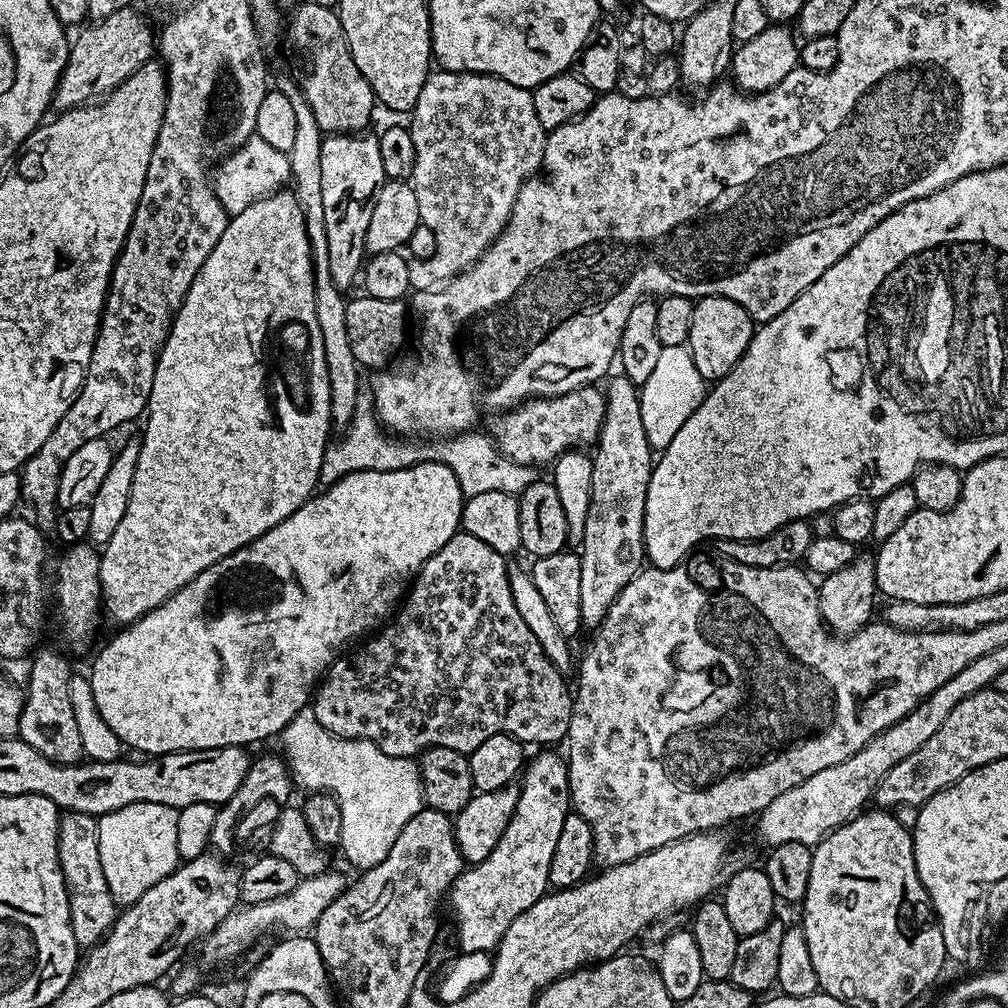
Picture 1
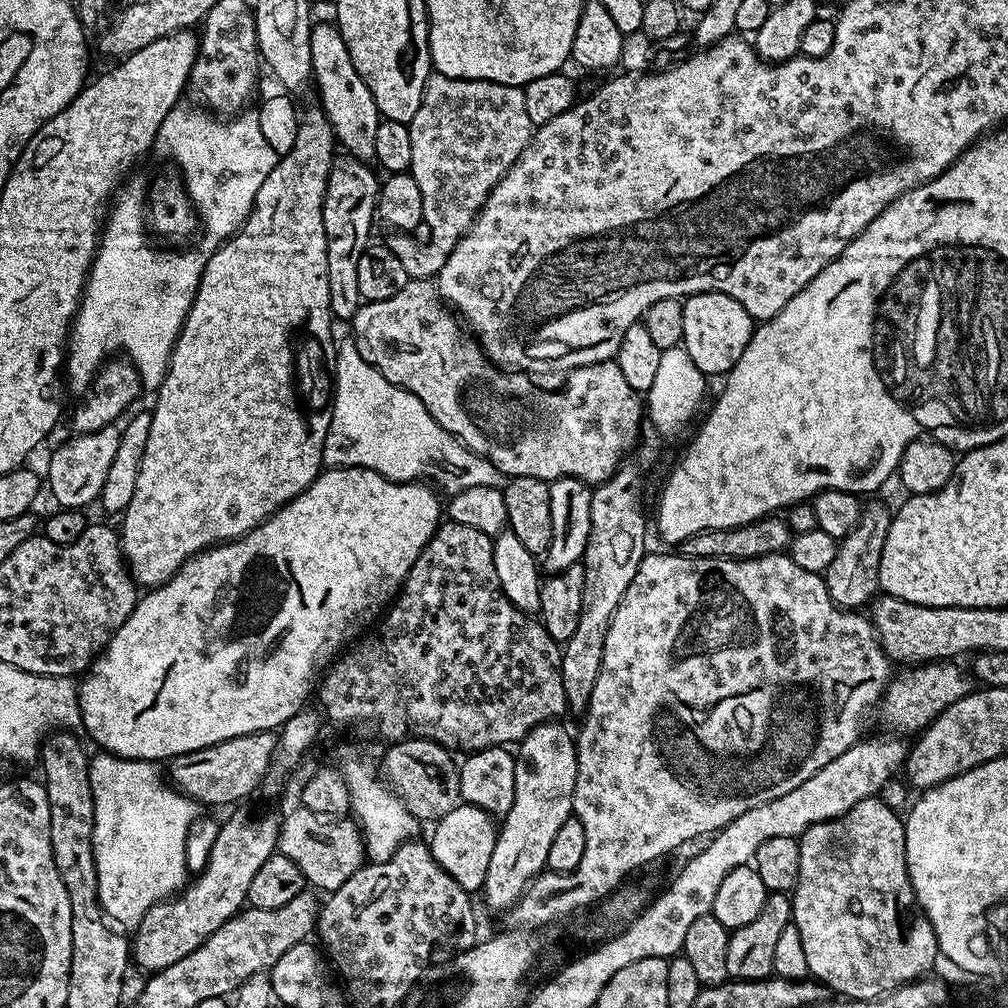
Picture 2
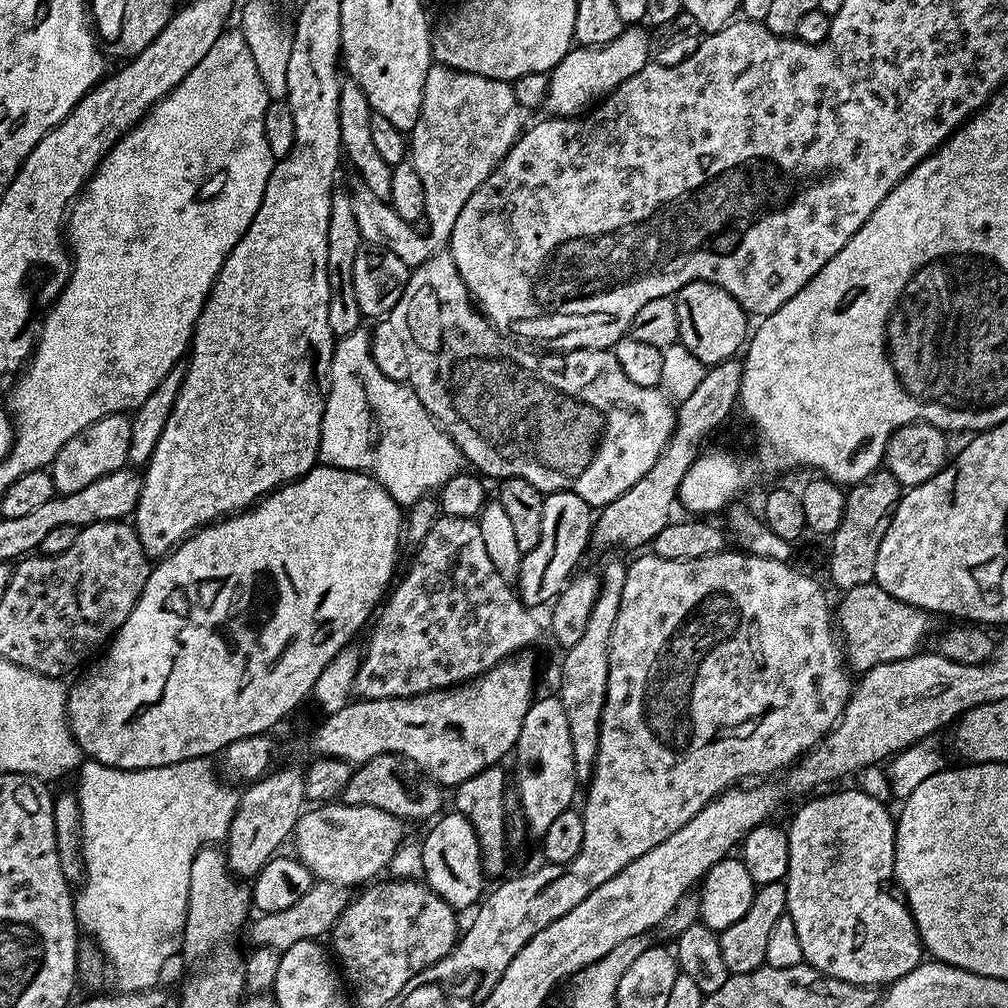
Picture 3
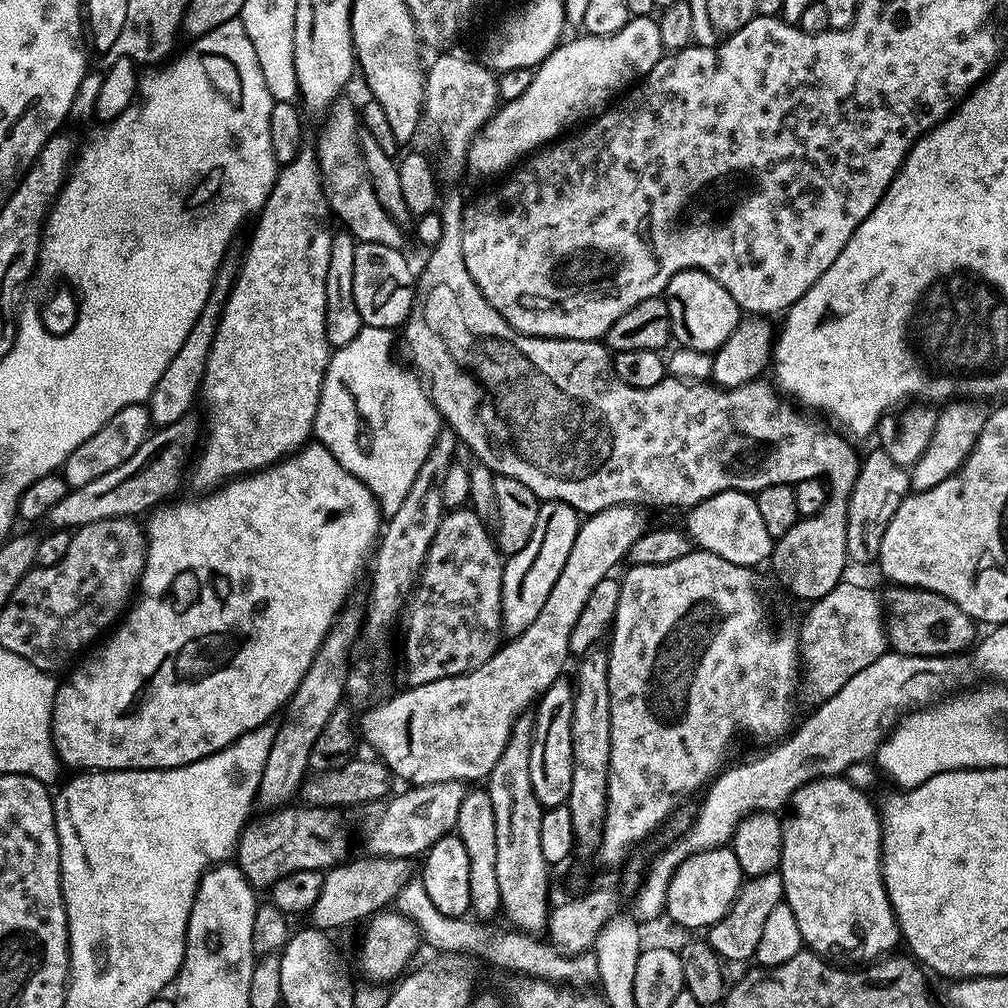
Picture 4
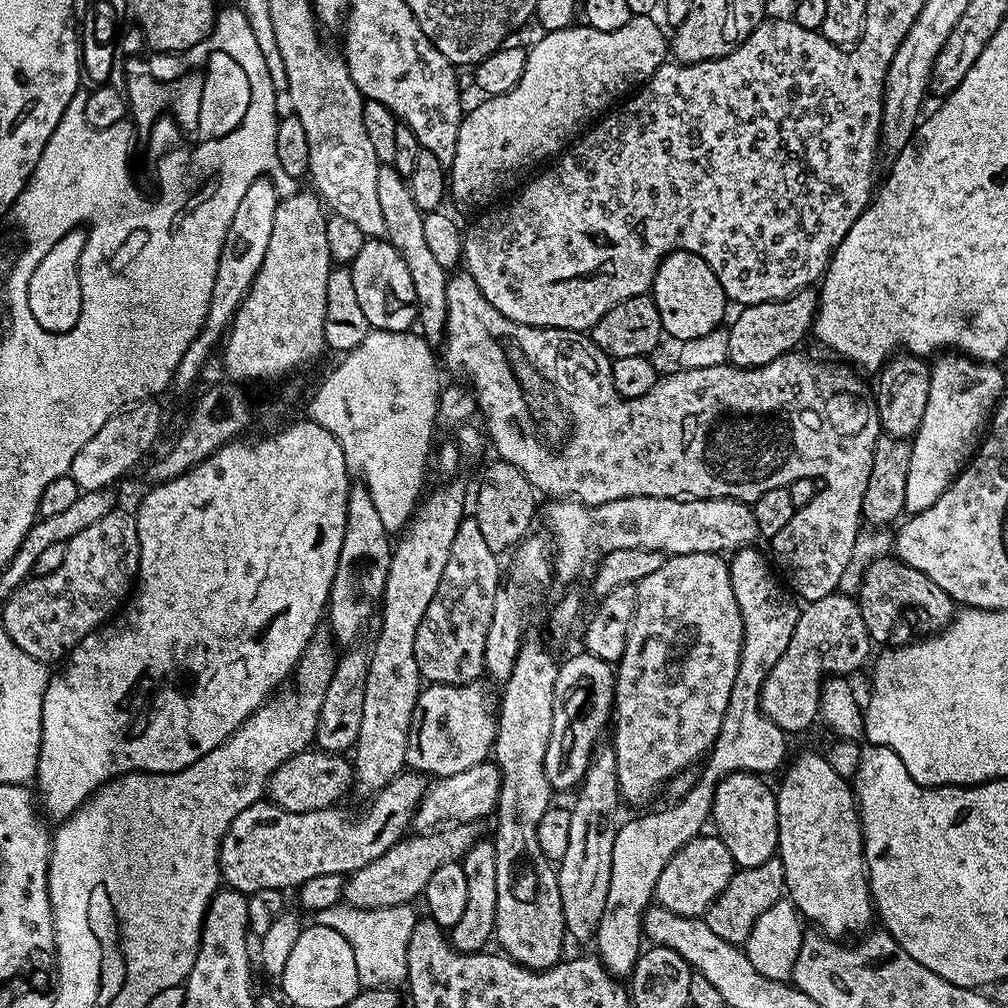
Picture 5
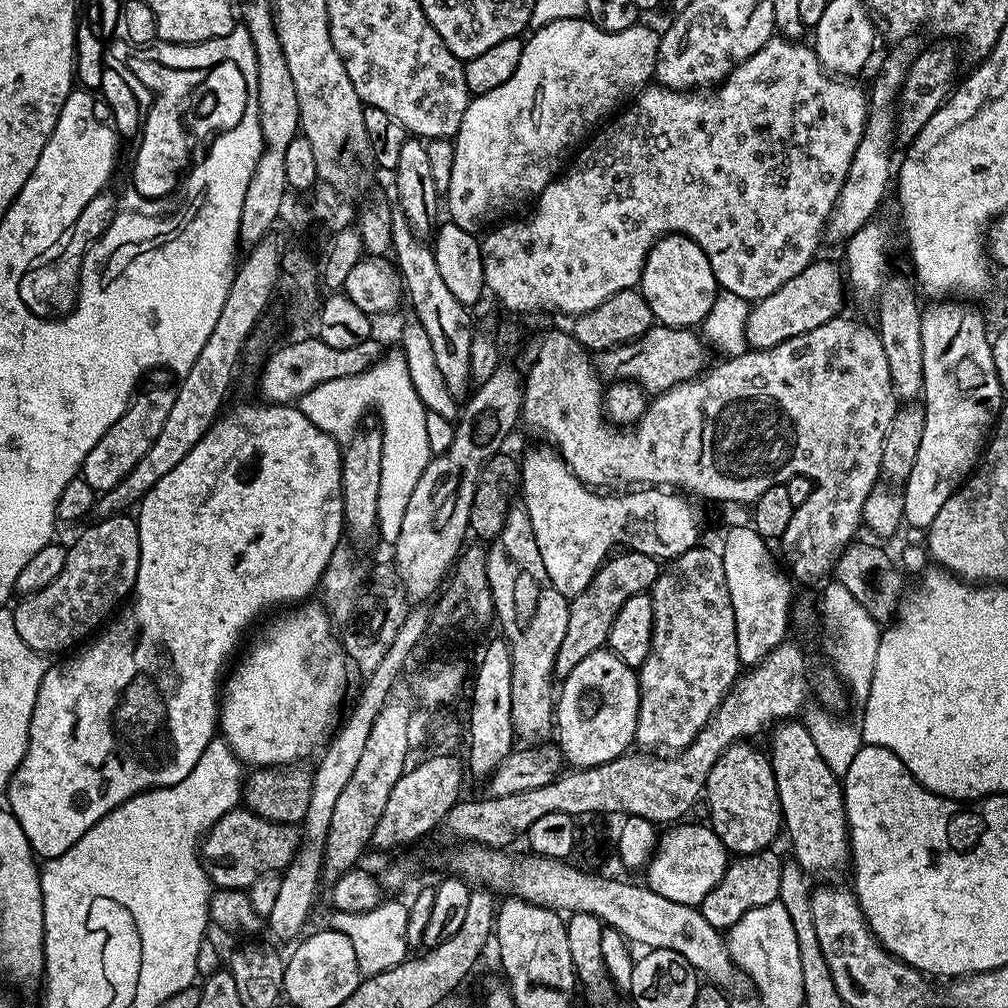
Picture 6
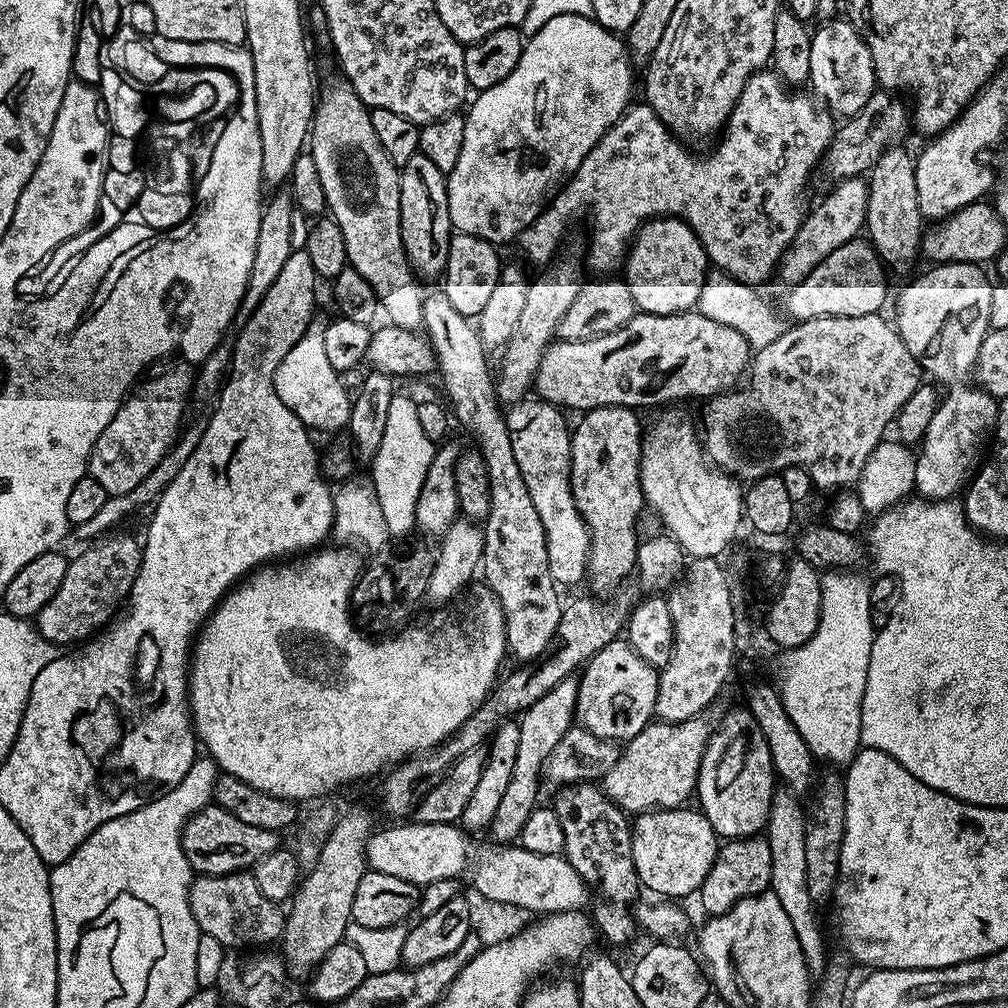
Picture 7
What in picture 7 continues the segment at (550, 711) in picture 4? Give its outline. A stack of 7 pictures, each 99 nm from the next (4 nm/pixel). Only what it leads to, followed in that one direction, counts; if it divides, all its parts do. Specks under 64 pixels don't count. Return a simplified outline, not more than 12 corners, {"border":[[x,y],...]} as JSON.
{"border":[[627,639],[578,676],[575,719],[627,742],[649,724],[657,669]]}

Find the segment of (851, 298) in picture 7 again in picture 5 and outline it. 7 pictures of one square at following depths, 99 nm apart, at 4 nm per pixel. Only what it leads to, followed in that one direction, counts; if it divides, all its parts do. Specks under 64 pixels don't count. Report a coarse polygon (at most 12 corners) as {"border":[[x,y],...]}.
{"border":[[818,296],[739,309],[727,325],[728,363],[757,368],[809,335]]}

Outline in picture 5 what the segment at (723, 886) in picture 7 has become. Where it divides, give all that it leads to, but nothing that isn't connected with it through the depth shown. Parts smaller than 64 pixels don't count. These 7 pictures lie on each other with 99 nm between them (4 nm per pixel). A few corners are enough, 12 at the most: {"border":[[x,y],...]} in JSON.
{"border":[[778,858],[736,868],[702,919],[747,945],[754,922],[785,899]]}

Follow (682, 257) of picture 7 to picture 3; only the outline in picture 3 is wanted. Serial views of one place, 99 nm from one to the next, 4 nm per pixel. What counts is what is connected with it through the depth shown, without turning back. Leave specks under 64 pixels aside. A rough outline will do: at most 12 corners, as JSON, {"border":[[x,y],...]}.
{"border":[[705,280],[678,289],[679,343],[711,366],[750,332],[744,307]]}

